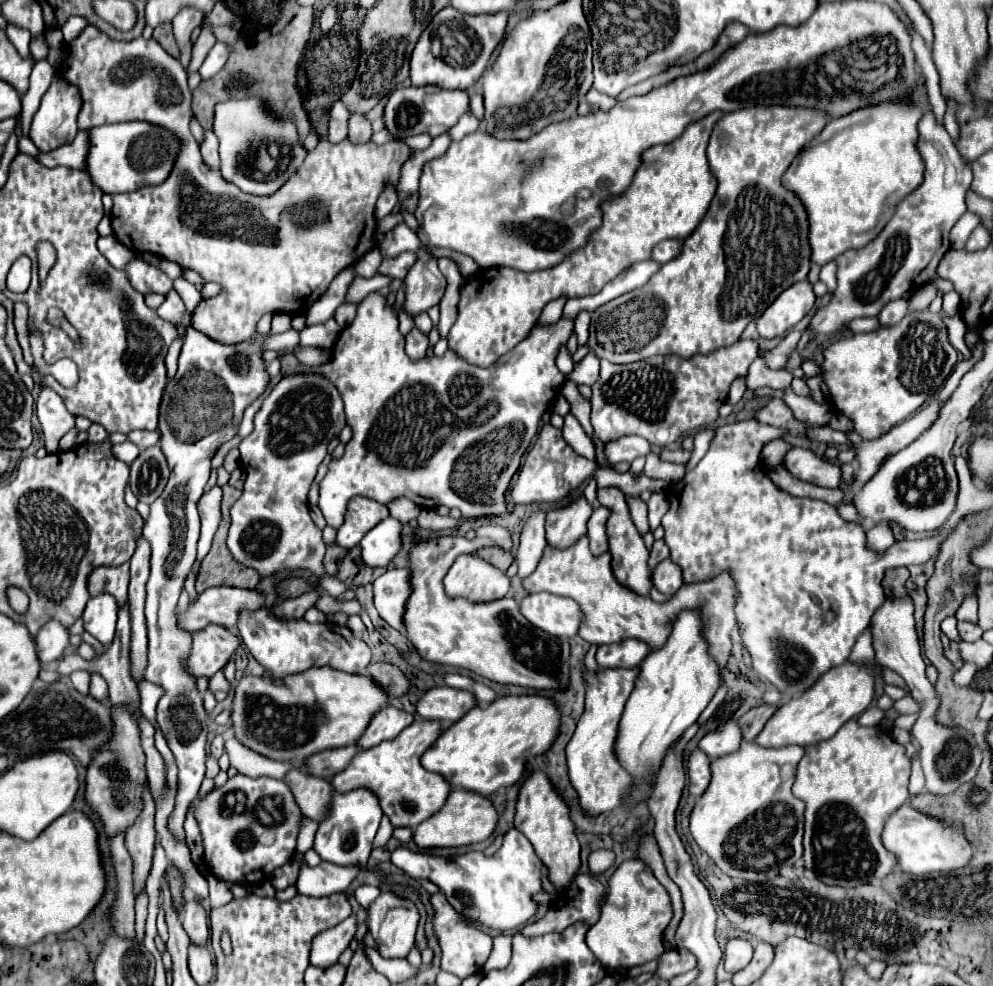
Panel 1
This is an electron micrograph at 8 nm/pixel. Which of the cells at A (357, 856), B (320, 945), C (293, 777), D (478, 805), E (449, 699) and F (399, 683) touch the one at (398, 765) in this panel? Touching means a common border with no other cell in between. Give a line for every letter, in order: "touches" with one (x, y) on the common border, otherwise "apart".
A: touches (366, 789)
B: apart
C: touches (331, 787)
D: touches (437, 811)
E: touches (432, 720)
F: apart

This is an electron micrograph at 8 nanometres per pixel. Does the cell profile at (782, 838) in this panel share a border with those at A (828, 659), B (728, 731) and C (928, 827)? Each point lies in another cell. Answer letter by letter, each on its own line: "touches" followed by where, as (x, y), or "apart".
A: apart
B: touches (727, 753)
C: apart

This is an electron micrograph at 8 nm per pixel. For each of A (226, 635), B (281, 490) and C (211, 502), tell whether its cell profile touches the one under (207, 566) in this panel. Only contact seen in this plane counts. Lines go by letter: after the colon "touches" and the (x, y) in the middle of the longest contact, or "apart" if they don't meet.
A: apart
B: touches (226, 542)
C: touches (218, 524)

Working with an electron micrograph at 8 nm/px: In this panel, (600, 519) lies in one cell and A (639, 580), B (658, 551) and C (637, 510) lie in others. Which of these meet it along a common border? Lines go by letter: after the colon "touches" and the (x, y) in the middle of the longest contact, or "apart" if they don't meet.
A: touches (606, 524)
B: apart
C: apart

